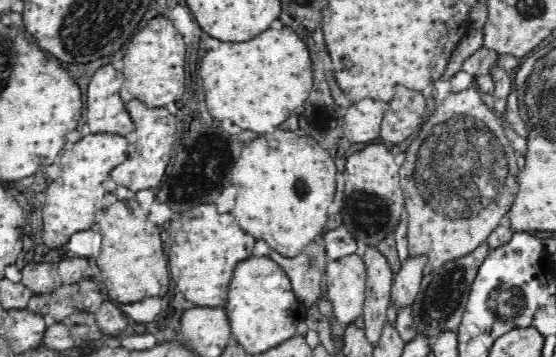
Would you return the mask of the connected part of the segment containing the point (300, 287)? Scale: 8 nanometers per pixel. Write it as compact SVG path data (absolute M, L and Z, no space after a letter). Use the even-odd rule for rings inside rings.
M312 242L298 256L288 258L272 251L270 258L286 271L295 295L306 307L321 298L320 284L328 263L324 246Z

